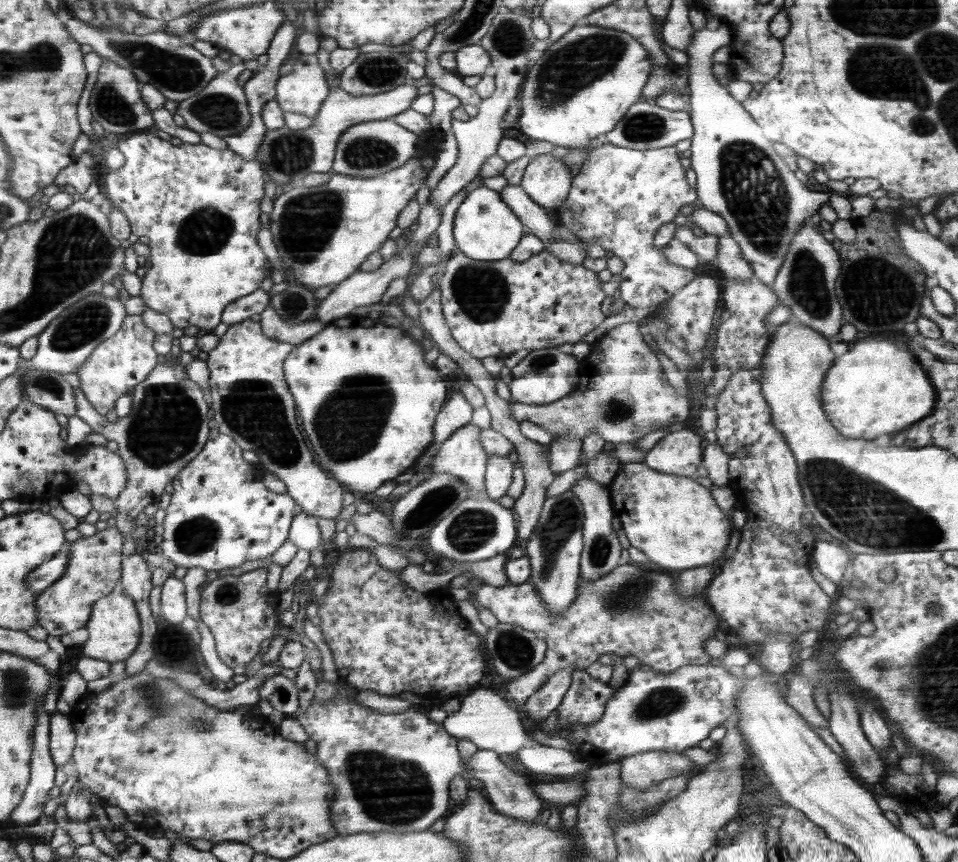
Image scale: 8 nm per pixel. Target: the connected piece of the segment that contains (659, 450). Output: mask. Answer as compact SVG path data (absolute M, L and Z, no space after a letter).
M685 427L668 433L644 458L644 463L658 472L691 477L702 462L702 440Z

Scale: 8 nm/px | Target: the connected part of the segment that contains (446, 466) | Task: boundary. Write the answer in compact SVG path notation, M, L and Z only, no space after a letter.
M471 422L461 426L443 442L430 460L436 474L451 474L468 486L467 490L486 491L485 475L490 455L483 449L482 429Z

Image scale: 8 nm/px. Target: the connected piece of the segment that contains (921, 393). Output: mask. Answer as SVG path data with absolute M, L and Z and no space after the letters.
M862 340L854 344L846 354L836 359L832 372L828 372L828 384L824 384L824 408L828 408L828 420L848 438L874 440L880 434L902 430L935 408L934 388L930 378L914 362L910 352L902 352L890 340Z

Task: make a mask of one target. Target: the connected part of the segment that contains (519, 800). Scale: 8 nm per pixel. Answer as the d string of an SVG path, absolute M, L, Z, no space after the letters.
M478 749L470 758L470 762L466 764L467 772L471 778L481 780L483 786L488 792L488 801L494 806L494 810L506 816L516 817L518 820L528 821L529 823L539 819L542 810L541 798L537 795L533 788L526 784L526 780L505 765L500 757L500 754L493 750Z

